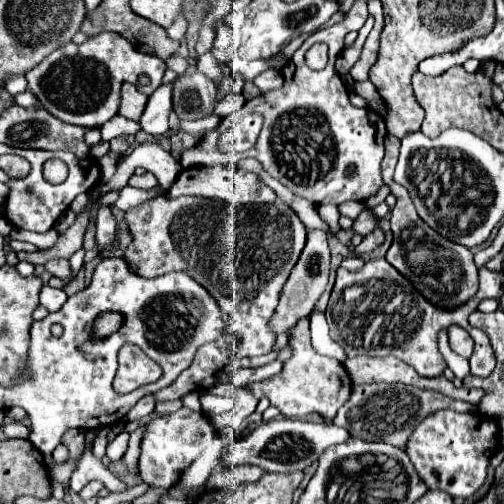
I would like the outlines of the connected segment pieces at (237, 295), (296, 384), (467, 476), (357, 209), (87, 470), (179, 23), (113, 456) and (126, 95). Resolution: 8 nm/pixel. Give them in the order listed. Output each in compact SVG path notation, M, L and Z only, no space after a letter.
M157 195L125 211L125 223L133 241L123 257L135 267L137 275L159 277L171 271L183 271L217 299L225 319L223 339L200 347L193 363L179 375L177 383L153 395L155 403L175 401L185 393L205 391L217 383L227 383L235 369L239 369L239 359L265 355L273 349L277 335L269 329L269 319L273 317L279 293L305 247L307 235L305 225L293 209L279 199L265 205L227 207L225 201L195 195L177 199Z
M301 319L301 323L297 323L297 327L291 329L289 343L293 349L293 357L285 361L281 373L261 383L247 385L247 389L253 391L253 395L257 389L257 399L267 397L271 405L277 407L285 417L303 419L309 413L319 413L321 417L333 419L337 409L341 407L341 403L345 403L345 397L349 397L351 391L351 379L345 373L345 367L339 361L323 357L313 349L309 335L309 319Z
M445 409L429 415L417 431L413 431L405 451L411 457L417 473L429 489L441 489L451 497L471 497L487 477L487 467L493 451L497 451L499 427L497 421L481 415L469 413L461 415L457 411Z
M345 201L345 203L339 205L341 215L347 215L347 217L351 217L351 219L357 219L357 215L359 215L363 209L365 209L365 203L361 203L361 201Z
M85 451L85 455L81 457L81 461L77 463L73 475L71 475L71 483L69 483L69 489L79 493L89 481L101 481L105 488L108 488L110 492L121 492L127 489L125 483L123 483L118 477L101 463L101 459L97 459L93 455L93 451Z
M185 11L165 29L167 31L167 35L171 37L171 39L175 39L175 41L181 41L183 37L185 37L185 33L187 31L187 17L185 17Z
M123 431L121 435L117 435L117 437L107 445L107 457L109 457L113 463L119 461L119 459L125 455L127 445L129 445L129 433Z
M123 85L118 114L127 119L133 119L133 121L139 121L139 117L143 115L143 109L147 105L147 99L149 99L149 95L133 91L133 85Z

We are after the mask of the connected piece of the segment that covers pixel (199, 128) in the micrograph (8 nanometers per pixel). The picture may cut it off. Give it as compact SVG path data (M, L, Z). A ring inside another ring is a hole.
M211 113L211 115L207 115L207 117L203 117L203 119L199 119L199 121L181 121L181 130L187 131L187 133L191 133L191 135L195 135L197 139L199 137L203 137L207 131L211 131L211 129L215 129L217 127L217 123L219 123L219 117L215 115L215 113Z

